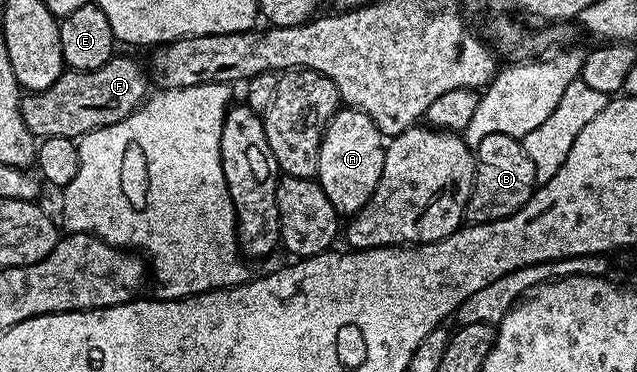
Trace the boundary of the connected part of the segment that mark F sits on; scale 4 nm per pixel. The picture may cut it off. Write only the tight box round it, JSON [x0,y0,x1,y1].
[22,53,151,140]

